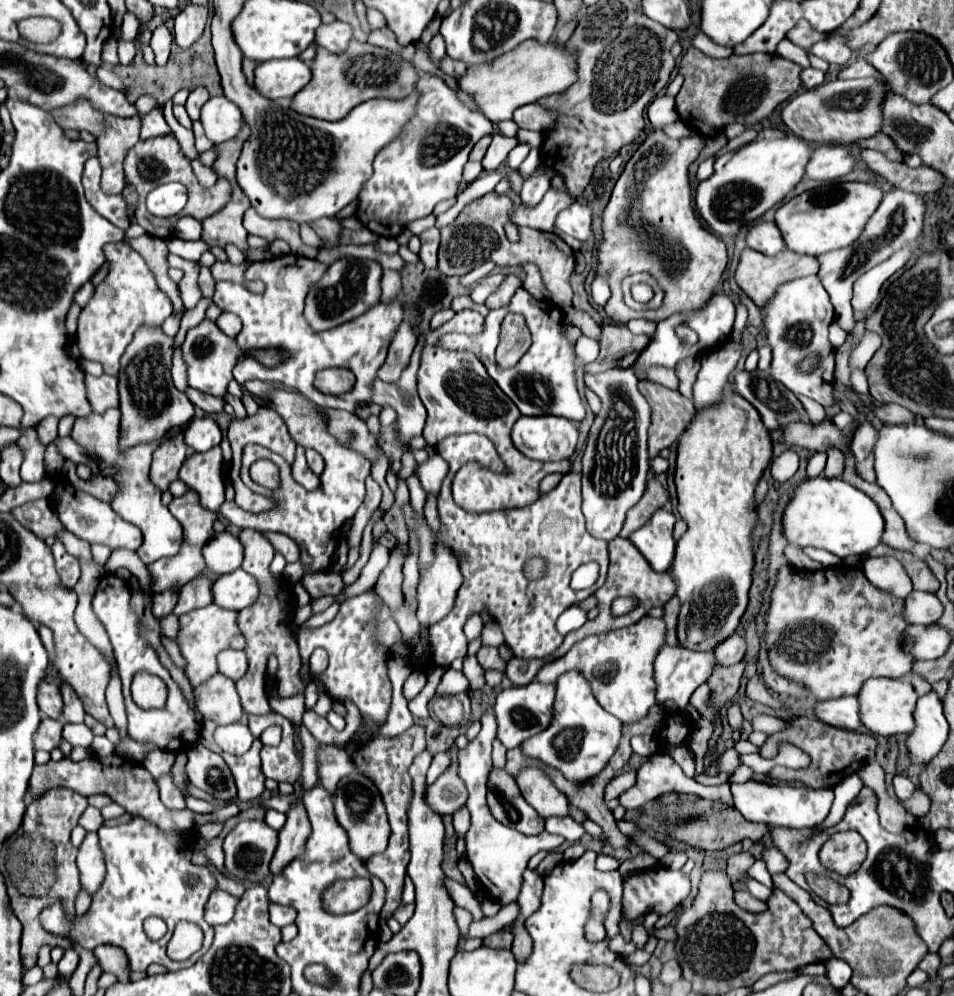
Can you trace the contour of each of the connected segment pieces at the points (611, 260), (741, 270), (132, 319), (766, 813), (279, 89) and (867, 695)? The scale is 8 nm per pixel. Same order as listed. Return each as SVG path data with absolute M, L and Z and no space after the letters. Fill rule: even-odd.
M658 128L646 136L646 140L638 146L638 150L626 162L626 166L612 190L610 202L602 214L602 240L598 244L596 276L608 276L608 284L612 288L612 298L608 300L604 310L616 324L626 324L632 318L646 318L646 320L660 322L662 318L668 318L676 312L690 314L690 312L700 310L706 304L706 300L710 300L718 290L722 272L728 262L726 246L716 234L708 232L702 226L694 208L690 208L692 192L690 192L690 180L688 180L688 166L698 158L702 148L704 148L704 138L698 134L674 140L662 128ZM642 270L652 274L664 290L664 304L658 310L634 312L622 300L622 286L620 286L622 280L626 276L632 276L634 272L642 272Z
M744 248L734 278L736 278L738 286L752 298L752 302L756 306L764 306L774 296L774 292L780 284L790 282L794 278L810 276L816 272L818 272L818 260L814 256L800 256L800 254L790 252L790 250L782 250L776 256L766 256L766 254L752 250L752 248Z
M116 242L104 246L104 256L110 262L106 278L96 286L94 296L82 308L78 318L78 348L82 358L96 360L110 376L118 374L120 356L132 342L132 336L140 324L160 326L172 314L172 300L158 288L154 274L144 258L128 244Z
M744 782L744 784L732 784L732 796L734 796L734 808L750 822L764 822L768 826L786 826L786 828L814 828L822 824L830 812L834 792L830 788L802 788L802 786L772 786L762 782Z
M298 58L268 60L254 70L254 88L270 100L292 98L310 82L310 78L310 68Z
M870 678L862 684L858 692L860 700L860 722L866 730L874 736L896 736L908 734L914 728L914 706L916 706L916 692L908 678Z

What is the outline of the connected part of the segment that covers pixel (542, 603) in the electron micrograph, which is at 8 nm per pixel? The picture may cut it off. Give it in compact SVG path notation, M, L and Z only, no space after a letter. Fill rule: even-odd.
M466 434L466 438L446 438L440 444L436 444L436 452L442 458L448 460L450 472L444 478L440 494L438 494L440 528L434 534L434 538L436 538L438 544L450 548L454 556L466 556L466 560L462 562L462 568L460 568L460 572L464 576L464 584L458 590L456 606L452 608L452 612L444 620L431 626L429 629L433 660L439 666L449 667L456 658L466 656L468 642L466 642L466 636L464 636L463 632L464 624L466 624L466 620L472 614L482 614L482 612L488 612L500 624L500 628L504 632L504 640L512 648L516 658L544 658L544 656L548 656L550 652L554 652L562 644L562 636L554 628L556 618L568 606L572 606L574 602L580 602L580 600L588 598L590 594L594 594L604 584L606 568L608 568L608 548L606 548L606 542L592 538L586 532L586 528L584 528L584 514L580 510L580 504L582 504L580 474L568 472L554 490L550 490L546 494L540 494L538 502L534 502L528 508L506 510L506 512L490 512L490 514L470 514L470 512L464 512L452 500L452 478L454 478L454 474L468 462L478 462L478 464L482 464L482 466L486 466L486 468L490 468L490 470L500 474L500 472L506 471L502 460L498 458L496 450L492 448L492 442L488 438L484 438L484 436L480 436L480 434ZM534 556L540 556L546 562L546 574L544 574L544 578L538 578L538 580L530 582L524 576L524 564L530 558L534 558ZM590 560L600 564L598 580L590 588L572 590L570 588L570 578L572 578L574 570L578 566L590 562Z

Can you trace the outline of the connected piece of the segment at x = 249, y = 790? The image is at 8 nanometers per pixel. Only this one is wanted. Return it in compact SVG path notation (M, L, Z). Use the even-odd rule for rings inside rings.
M256 738L252 748L242 756L222 754L222 758L226 760L226 764L234 774L238 800L242 802L252 802L264 792L264 774L260 770L260 748L262 748L262 742L260 738Z

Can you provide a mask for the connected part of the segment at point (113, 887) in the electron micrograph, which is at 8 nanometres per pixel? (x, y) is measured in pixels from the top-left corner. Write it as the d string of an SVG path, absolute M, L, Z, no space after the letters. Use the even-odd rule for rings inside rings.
M132 818L126 824L102 826L98 830L98 836L100 846L106 854L108 872L102 880L102 886L94 892L90 908L82 916L76 914L74 918L68 918L62 902L54 902L52 906L46 906L46 910L42 910L42 926L52 934L70 938L76 948L90 948L92 944L120 946L130 958L130 970L144 972L150 964L162 964L166 966L166 970L180 970L192 966L202 954L208 952L214 938L212 926L204 920L204 904L210 892L216 888L216 880L206 866L194 866L182 856L182 850L186 848L184 832L166 834L144 818ZM182 870L188 870L188 874L198 880L184 880ZM148 916L158 916L168 926L168 932L158 942L148 940L142 930L142 924ZM182 920L200 926L204 932L204 944L196 954L190 956L190 962L174 962L166 956L166 944L174 932L174 926Z

